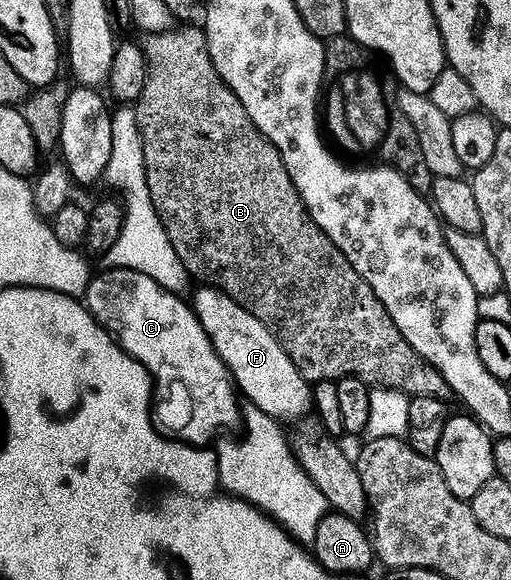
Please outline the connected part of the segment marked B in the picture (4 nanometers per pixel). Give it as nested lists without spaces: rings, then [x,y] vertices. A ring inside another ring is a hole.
[[[185,23],[163,33],[142,32],[139,44],[147,59],[147,83],[143,83],[135,108],[143,139],[147,191],[188,276],[198,277],[201,283],[226,293],[239,307],[251,311],[277,336],[307,382],[336,383],[343,377],[360,377],[370,387],[394,389],[409,397],[431,395],[448,402],[453,392],[447,379],[403,339],[403,331],[395,327],[395,319],[387,315],[387,307],[371,291],[371,283],[309,220],[279,151],[255,127],[235,91],[215,71],[205,46],[204,28]]]

